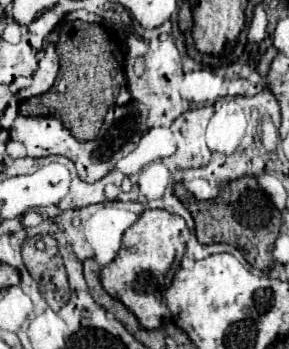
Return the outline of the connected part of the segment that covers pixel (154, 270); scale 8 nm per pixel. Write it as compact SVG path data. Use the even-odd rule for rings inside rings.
M148 209L126 229L116 259L100 271L100 281L106 293L124 303L144 329L160 329L170 319L164 293L180 267L188 237L190 231L180 215L162 209Z

